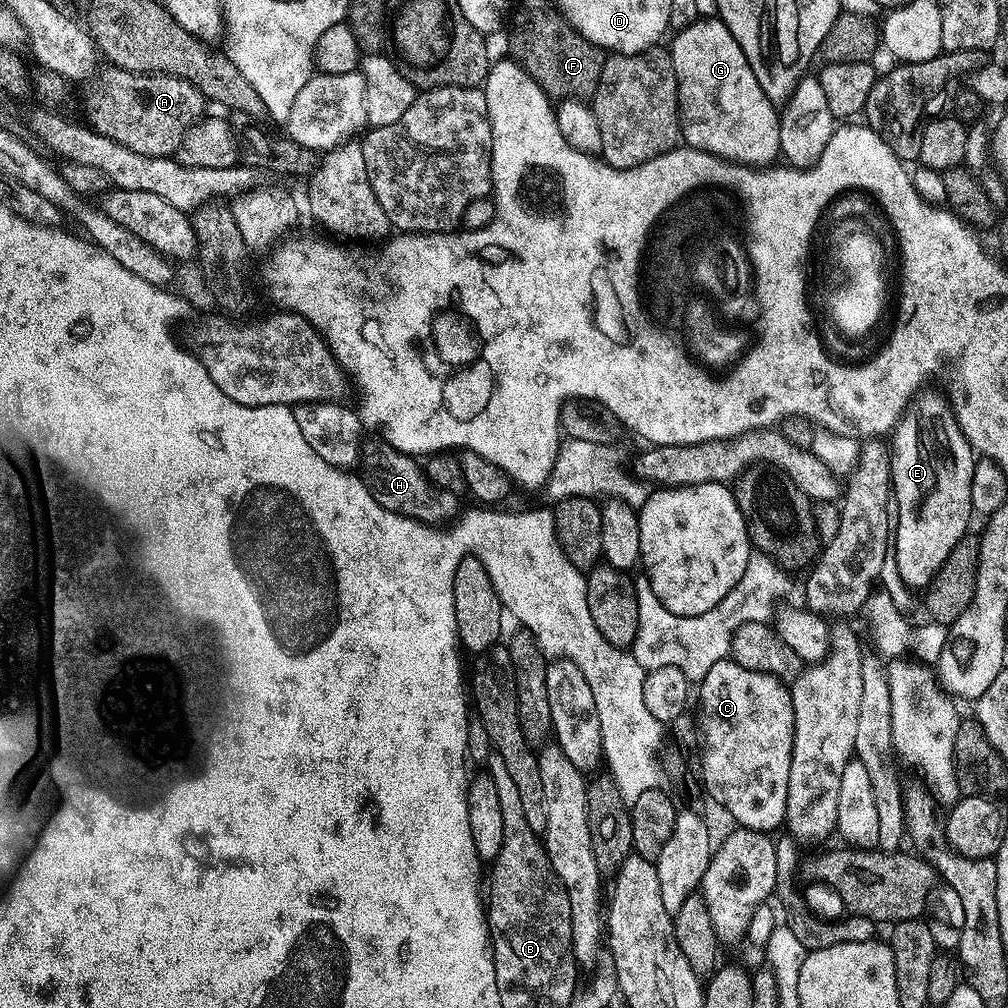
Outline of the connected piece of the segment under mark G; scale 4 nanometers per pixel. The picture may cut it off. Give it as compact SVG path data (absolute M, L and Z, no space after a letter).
M701 18L690 26L679 29L673 35L676 37L672 40L672 48L670 47L672 65L674 66L674 74L676 75L676 103L678 105L683 143L689 148L696 148L700 152L708 152L712 156L721 156L724 160L734 160L738 164L749 166L771 165L775 161L772 159L777 159L780 156L780 117L777 105L773 101L768 100L762 90L762 86L758 86L758 78L754 78L754 70L750 70L750 62L746 62L746 54L742 54L742 46L738 46L738 42L734 42L734 34L730 34L730 30L720 19L711 19Z

